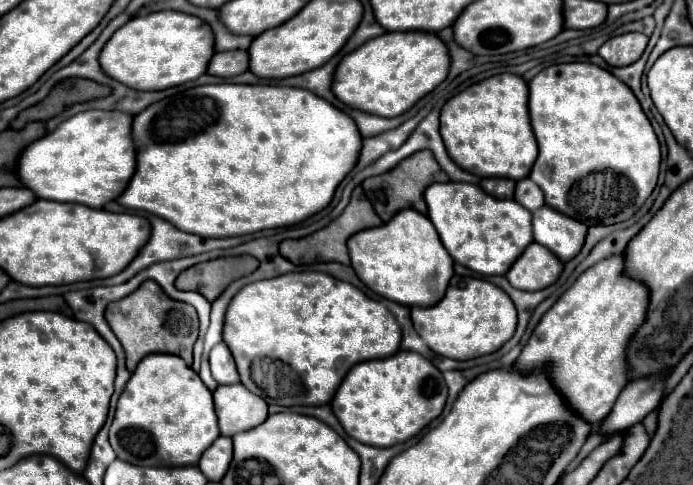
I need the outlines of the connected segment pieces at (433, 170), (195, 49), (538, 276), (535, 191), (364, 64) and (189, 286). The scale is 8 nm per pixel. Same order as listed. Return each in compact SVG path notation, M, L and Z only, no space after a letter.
M421 150L421 152L415 152L413 156L405 158L401 164L397 164L393 170L381 174L381 176L375 176L375 178L369 178L365 180L363 188L365 188L365 194L369 198L369 202L373 204L375 212L379 214L379 218L383 222L389 222L397 212L405 210L405 208L413 208L421 214L427 214L427 208L425 208L425 200L423 200L423 192L429 184L433 182L447 182L447 174L439 168L437 160L433 158L433 154L429 150Z
M161 10L147 16L137 16L121 26L101 50L101 68L115 80L135 90L165 90L191 80L197 80L207 72L207 64L215 52L213 30L197 16Z
M533 242L525 248L523 256L515 260L511 270L507 272L507 280L519 290L535 292L551 286L559 278L561 270L563 262L553 252Z
M523 178L517 182L517 190L515 190L515 200L525 206L529 212L539 210L545 200L543 200L543 192L539 190L539 186L531 180L531 178Z
M387 32L365 42L339 62L333 78L333 94L353 108L391 118L407 112L417 100L437 88L447 78L449 64L449 50L437 34Z
M253 256L217 258L203 264L195 264L181 272L175 280L177 290L193 290L213 302L231 282L251 274L259 266Z

